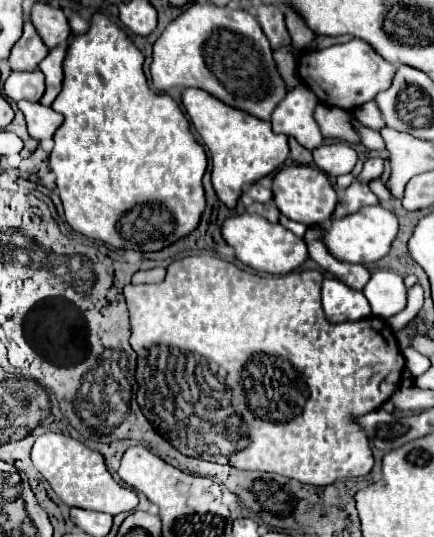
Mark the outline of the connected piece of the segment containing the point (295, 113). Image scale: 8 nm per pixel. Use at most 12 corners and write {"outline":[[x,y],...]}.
{"outline":[[296,85],[274,109],[272,129],[312,151],[324,137],[314,119],[319,101]]}

